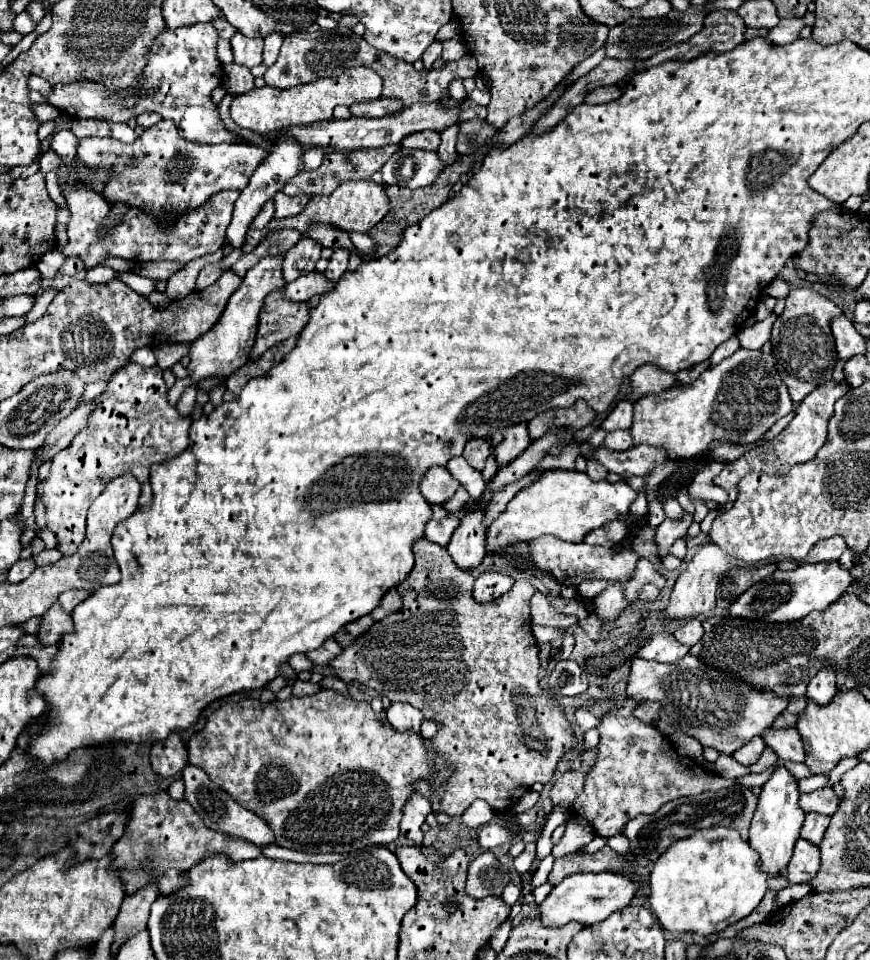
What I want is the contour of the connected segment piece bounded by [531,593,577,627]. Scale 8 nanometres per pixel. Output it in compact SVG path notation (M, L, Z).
M535 593L531 597L531 619L533 623L547 627L569 627L577 623L577 619L571 615L559 615L543 593Z

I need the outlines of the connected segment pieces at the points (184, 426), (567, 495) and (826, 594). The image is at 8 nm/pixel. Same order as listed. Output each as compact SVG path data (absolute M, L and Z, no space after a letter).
M127 363L117 371L107 389L95 399L95 409L85 431L79 431L71 445L53 457L49 477L37 485L37 493L47 511L47 527L57 535L59 549L65 551L65 555L75 553L81 545L89 503L103 493L109 481L125 473L135 475L141 483L139 507L147 507L153 499L149 467L187 449L187 431L193 419L181 417L177 409L167 403L167 385L161 373L157 365L141 367L137 363Z
M551 469L543 471L537 481L533 481L529 487L523 487L507 505L507 509L489 525L487 531L487 551L495 553L499 549L517 545L517 543L531 543L533 539L541 535L553 535L561 541L571 541L571 543L581 543L585 533L617 519L617 515L629 513L629 505L635 501L637 491L633 491L625 481L621 483L609 483L609 481L593 481L587 473L579 471L565 471L565 469Z
M803 563L793 571L775 571L767 579L749 587L731 607L731 617L741 619L765 619L765 621L797 621L807 617L811 611L823 611L831 603L835 603L845 589L851 585L851 573L839 563Z

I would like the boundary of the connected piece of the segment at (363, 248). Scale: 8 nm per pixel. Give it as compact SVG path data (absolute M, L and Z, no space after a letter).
M355 231L355 233L351 235L351 241L353 241L353 245L355 245L361 253L367 253L367 255L369 255L369 253L375 249L375 243L373 243L373 239L371 239L369 235L361 235L361 233Z

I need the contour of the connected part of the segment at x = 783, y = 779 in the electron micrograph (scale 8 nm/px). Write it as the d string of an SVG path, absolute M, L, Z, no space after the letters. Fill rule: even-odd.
M781 765L771 773L767 783L761 787L755 817L749 827L749 845L755 851L759 851L761 869L767 875L781 873L793 855L793 847L799 839L799 831L801 831L803 819L805 819L805 813L799 807L799 795L801 793L797 787L797 779Z

